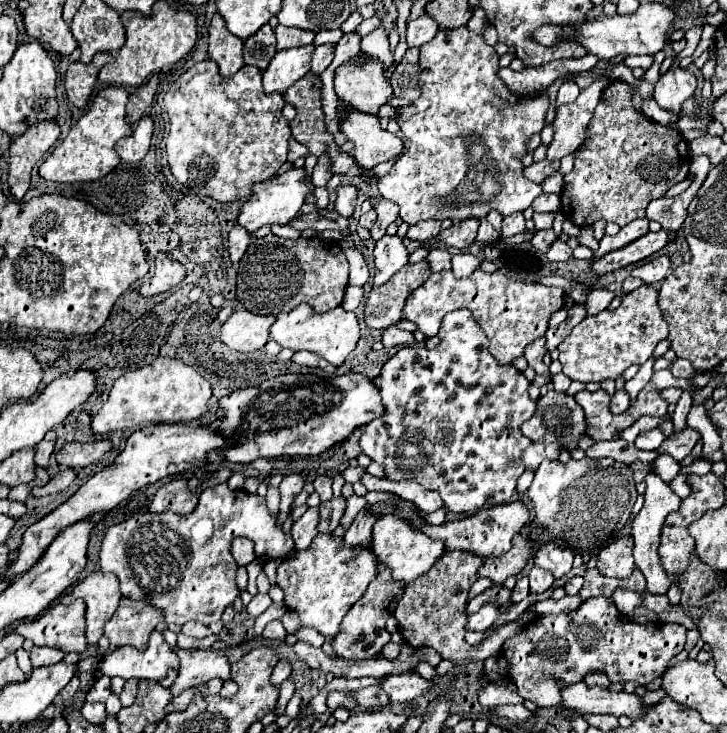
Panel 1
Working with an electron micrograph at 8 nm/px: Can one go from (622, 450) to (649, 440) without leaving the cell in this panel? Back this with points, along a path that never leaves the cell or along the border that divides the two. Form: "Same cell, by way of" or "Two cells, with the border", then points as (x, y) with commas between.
Two cells, with the border (634, 442), (638, 449), (648, 451), (657, 450)

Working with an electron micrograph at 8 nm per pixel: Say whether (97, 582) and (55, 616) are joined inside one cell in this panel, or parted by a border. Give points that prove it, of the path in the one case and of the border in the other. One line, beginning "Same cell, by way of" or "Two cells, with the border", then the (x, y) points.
Two cells, with the border (58, 601), (67, 605), (69, 602), (74, 602), (79, 598), (84, 600), (85, 634), (89, 647)

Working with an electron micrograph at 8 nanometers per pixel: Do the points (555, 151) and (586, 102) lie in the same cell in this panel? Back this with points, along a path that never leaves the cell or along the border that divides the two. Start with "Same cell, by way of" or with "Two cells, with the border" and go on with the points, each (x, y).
Same cell, by way of (574, 128)

